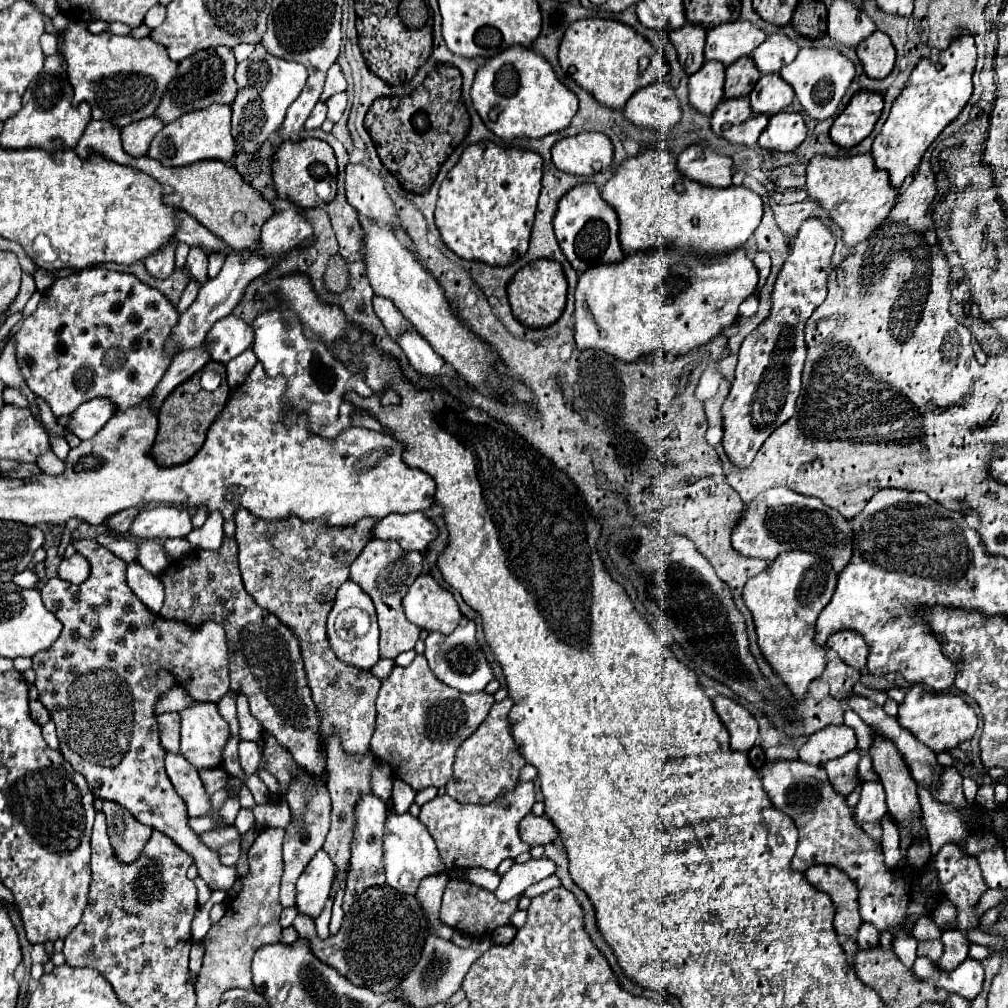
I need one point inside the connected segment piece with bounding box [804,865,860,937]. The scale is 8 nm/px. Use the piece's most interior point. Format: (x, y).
(830, 881)

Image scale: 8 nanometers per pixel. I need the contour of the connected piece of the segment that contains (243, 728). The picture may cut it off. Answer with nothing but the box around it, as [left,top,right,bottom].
[238,695,262,741]

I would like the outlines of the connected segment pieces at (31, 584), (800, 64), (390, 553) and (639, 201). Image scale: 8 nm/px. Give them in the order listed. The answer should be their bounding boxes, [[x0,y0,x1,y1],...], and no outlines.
[[12,569,38,589],[780,47,854,121],[350,541,422,659],[600,149,762,259]]

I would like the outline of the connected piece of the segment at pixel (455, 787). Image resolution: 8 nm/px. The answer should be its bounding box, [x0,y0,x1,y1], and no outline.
[446,699,526,803]

